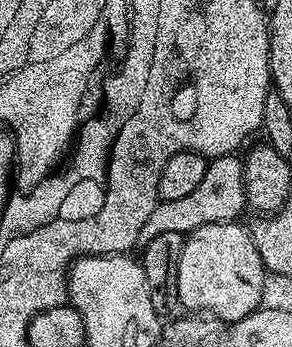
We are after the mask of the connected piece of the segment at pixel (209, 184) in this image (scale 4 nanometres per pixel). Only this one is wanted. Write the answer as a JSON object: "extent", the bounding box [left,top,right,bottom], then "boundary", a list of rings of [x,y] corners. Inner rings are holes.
{"extent":[136,154,246,246],"boundary":[[[237,154],[227,156],[214,156],[209,160],[207,174],[203,174],[203,179],[199,181],[199,186],[191,190],[183,198],[171,198],[161,200],[151,210],[151,218],[143,222],[143,230],[139,230],[139,238],[136,243],[143,246],[151,242],[151,238],[156,238],[159,234],[168,232],[180,232],[188,234],[194,232],[199,226],[208,224],[227,224],[238,219],[241,211],[246,211],[245,202],[245,165],[242,157]]]}

